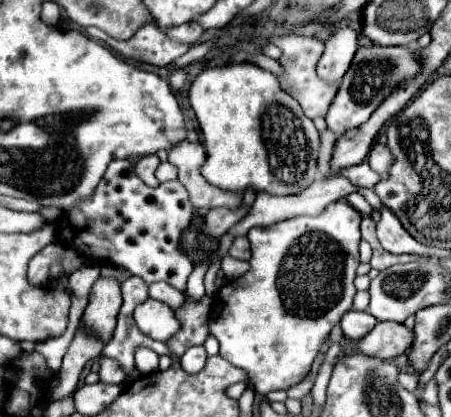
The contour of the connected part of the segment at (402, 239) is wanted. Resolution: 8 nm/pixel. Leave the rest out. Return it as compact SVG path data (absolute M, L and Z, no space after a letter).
M381 206L379 212L381 220L377 222L377 238L383 250L391 254L423 254L423 256L435 252L435 248L427 248L425 244L411 238L409 232L401 226L399 218L387 206Z

